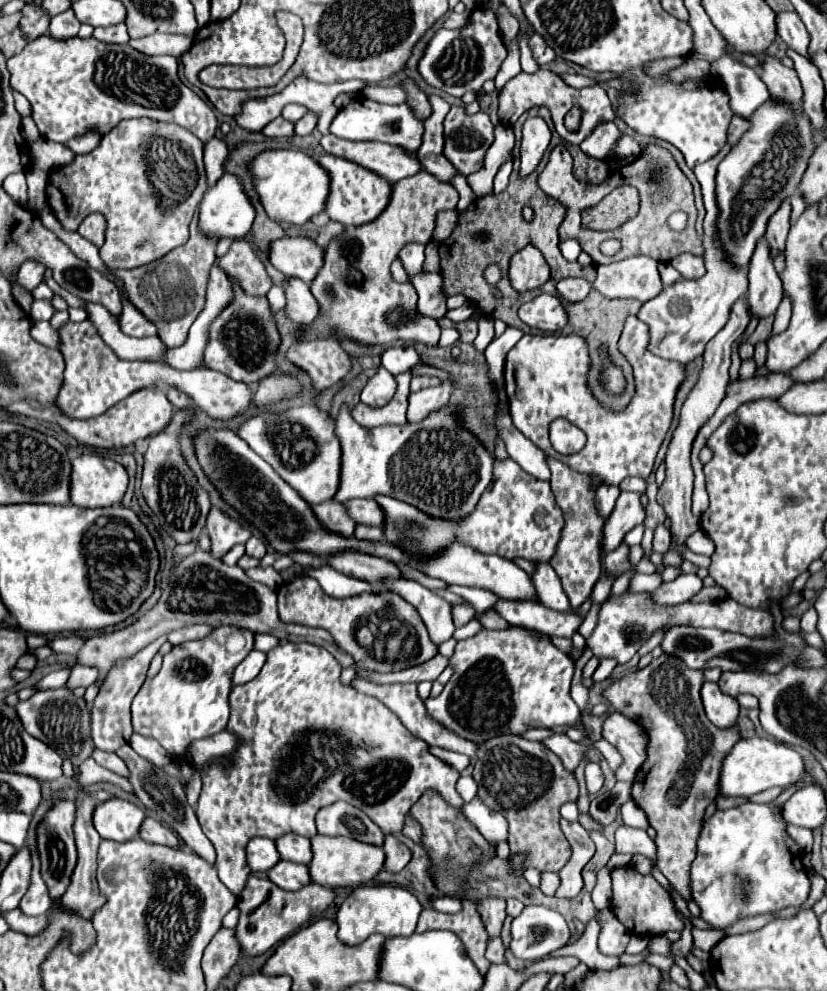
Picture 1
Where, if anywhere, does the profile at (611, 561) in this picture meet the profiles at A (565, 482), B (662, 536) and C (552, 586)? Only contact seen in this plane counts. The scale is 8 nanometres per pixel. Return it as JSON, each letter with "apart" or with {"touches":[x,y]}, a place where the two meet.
{"A":{"touches":[602,565]},"B":"apart","C":"apart"}

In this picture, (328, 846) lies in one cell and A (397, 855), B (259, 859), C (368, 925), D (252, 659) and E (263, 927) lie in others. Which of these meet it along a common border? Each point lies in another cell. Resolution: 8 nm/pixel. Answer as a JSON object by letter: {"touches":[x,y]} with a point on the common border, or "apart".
{"A":{"touches":[384,856]},"B":"apart","C":{"touches":[362,884]},"D":"apart","E":{"touches":[323,885]}}

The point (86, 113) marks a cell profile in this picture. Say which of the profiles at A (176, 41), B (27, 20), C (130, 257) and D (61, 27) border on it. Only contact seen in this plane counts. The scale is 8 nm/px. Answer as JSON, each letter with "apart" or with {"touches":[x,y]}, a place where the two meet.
{"A":{"touches":[152,54]},"B":{"touches":[39,36]},"C":{"touches":[158,120]},"D":{"touches":[60,38]}}

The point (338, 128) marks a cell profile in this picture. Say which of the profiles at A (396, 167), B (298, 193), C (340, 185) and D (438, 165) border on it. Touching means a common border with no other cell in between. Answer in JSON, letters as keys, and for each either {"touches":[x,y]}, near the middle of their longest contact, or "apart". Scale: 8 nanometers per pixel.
{"A":{"touches":[372,140]},"B":"apart","C":"apart","D":{"touches":[421,138]}}

